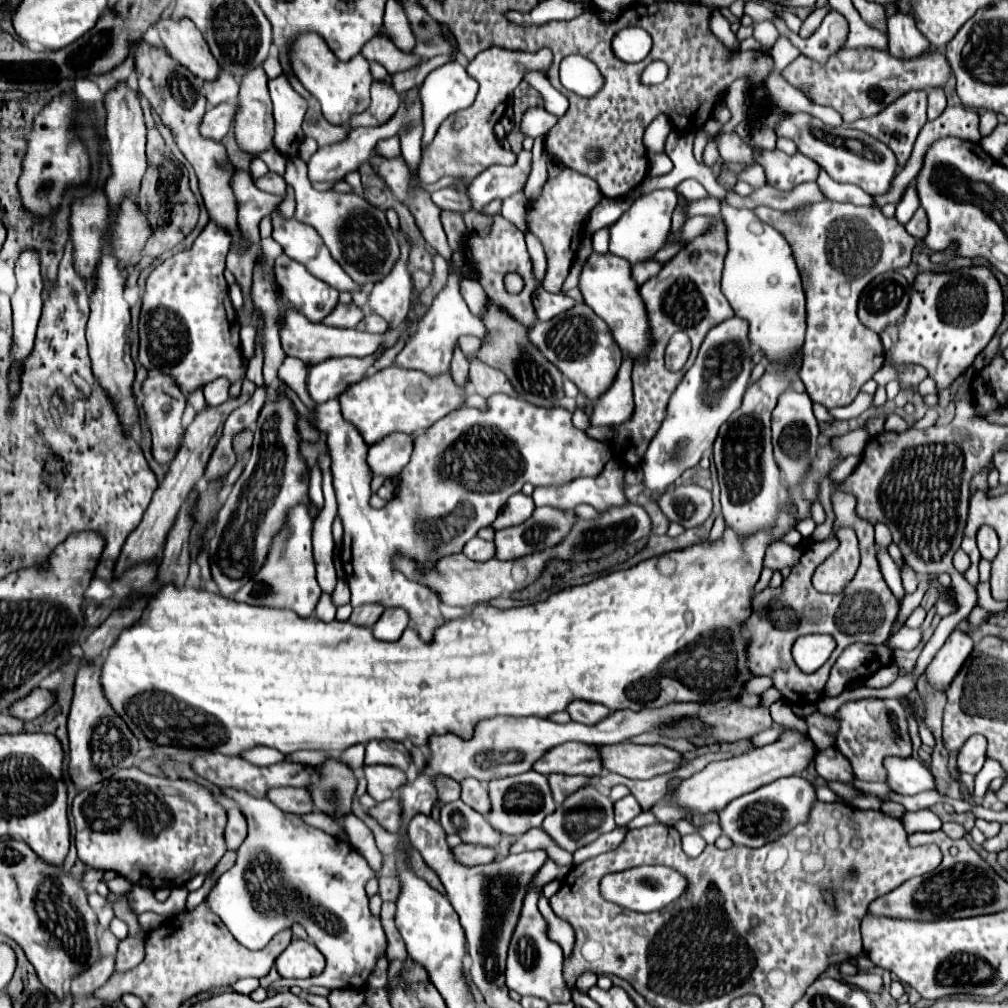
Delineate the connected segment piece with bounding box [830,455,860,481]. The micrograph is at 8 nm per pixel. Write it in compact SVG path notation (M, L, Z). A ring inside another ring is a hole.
M850 455L850 457L846 457L846 461L842 459L836 467L834 467L834 471L830 473L830 477L834 479L834 481L842 481L842 479L846 479L852 471L854 471L854 467L858 465L858 457L854 457L854 455Z

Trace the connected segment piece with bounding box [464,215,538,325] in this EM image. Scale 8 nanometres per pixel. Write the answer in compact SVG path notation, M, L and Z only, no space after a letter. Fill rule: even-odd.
M502 215L494 217L494 225L488 237L478 237L478 235L470 235L466 241L468 247L464 247L466 259L476 267L478 271L478 281L484 287L484 291L488 293L488 297L492 301L496 301L502 309L506 309L512 317L516 317L522 325L532 325L536 323L536 315L534 315L534 307L532 307L532 293L538 287L538 283L532 277L532 263L530 263L530 255L526 251L526 243L524 243L524 233L510 223L508 219L504 219ZM508 273L518 273L524 279L524 289L520 293L508 293L504 287L504 277Z

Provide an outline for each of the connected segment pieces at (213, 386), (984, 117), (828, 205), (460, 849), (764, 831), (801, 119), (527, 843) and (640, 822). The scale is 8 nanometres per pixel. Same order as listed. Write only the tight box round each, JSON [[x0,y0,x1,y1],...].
[[204,379,230,407],[980,111,998,135],[754,200,916,409],[454,843,498,867],[720,775,816,849],[774,111,898,195],[510,829,574,865],[628,811,656,830]]

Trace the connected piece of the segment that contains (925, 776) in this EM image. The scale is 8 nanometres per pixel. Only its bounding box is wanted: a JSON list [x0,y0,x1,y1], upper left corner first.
[884,757,938,795]

